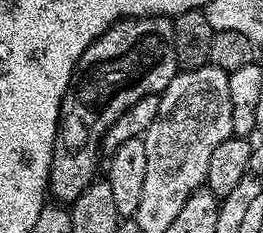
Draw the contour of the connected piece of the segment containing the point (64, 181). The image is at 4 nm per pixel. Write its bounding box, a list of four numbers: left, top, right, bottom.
[48,17,178,203]

